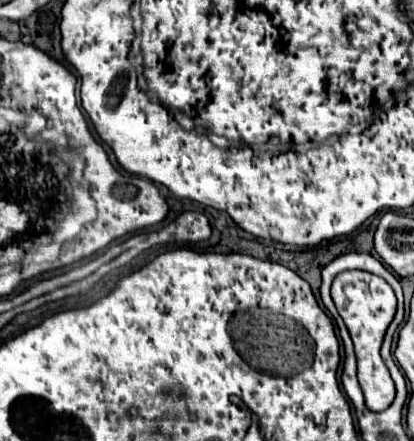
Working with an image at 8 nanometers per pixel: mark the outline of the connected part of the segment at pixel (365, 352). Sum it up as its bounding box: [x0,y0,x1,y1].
[331,271,397,411]

